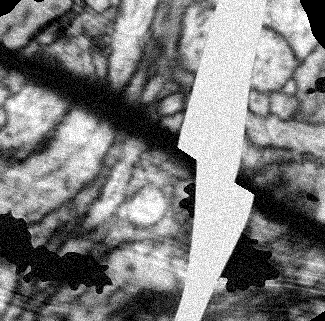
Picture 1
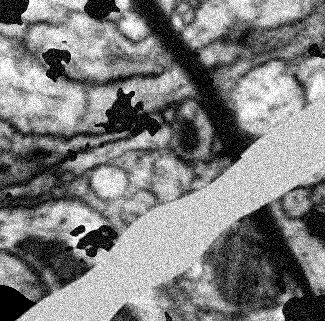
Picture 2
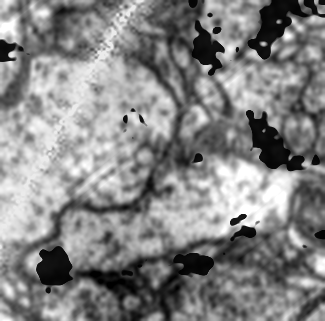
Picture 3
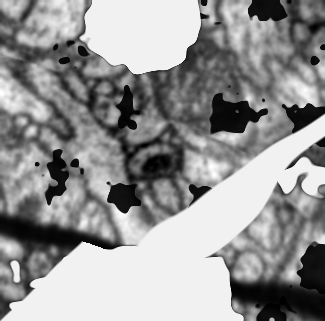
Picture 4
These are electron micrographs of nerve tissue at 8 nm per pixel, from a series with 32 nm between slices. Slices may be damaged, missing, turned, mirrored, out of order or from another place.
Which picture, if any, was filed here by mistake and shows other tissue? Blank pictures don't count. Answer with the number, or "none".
3

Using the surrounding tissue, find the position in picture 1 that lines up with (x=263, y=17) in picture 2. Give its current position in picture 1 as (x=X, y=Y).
(x=150, y=0)

